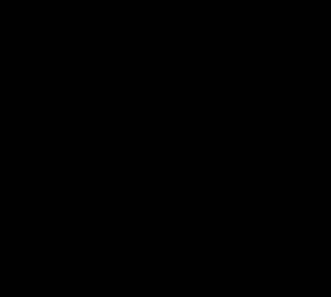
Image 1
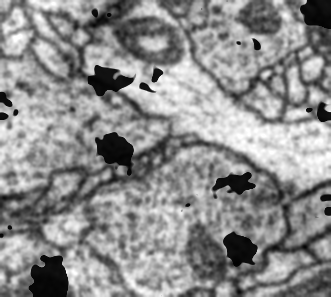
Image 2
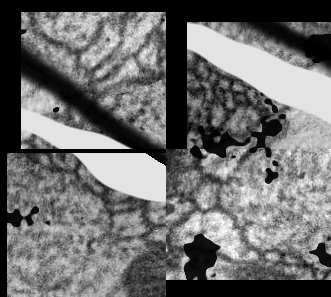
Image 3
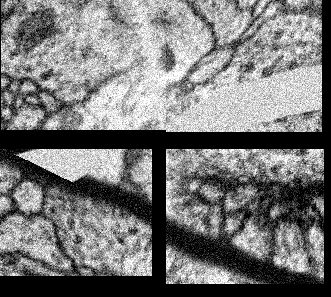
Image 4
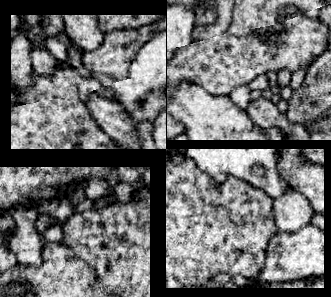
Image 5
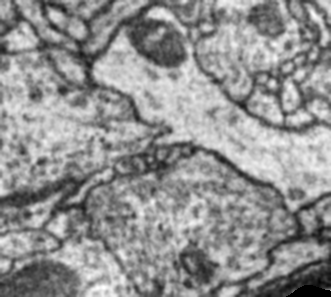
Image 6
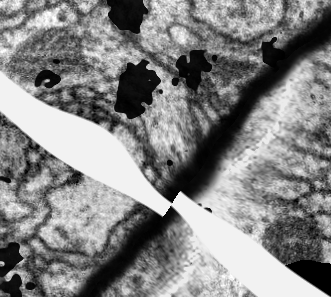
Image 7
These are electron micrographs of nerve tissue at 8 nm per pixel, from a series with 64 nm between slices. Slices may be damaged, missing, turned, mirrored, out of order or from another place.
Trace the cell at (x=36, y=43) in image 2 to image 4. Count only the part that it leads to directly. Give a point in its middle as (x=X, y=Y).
(x=217, y=60)

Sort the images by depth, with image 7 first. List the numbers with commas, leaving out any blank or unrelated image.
7, 5, 4, 3, 6, 2

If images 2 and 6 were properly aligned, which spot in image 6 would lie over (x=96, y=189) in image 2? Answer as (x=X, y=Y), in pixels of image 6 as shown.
(x=97, y=185)

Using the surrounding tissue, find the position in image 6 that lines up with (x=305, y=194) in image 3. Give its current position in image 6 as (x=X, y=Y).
(x=204, y=224)

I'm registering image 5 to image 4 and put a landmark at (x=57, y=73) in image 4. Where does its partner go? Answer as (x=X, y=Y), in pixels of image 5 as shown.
(x=238, y=65)

